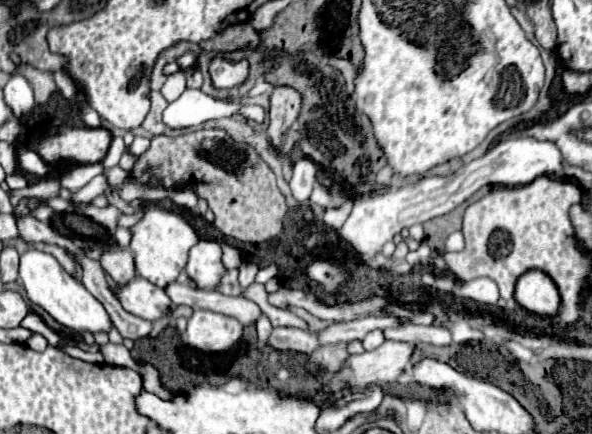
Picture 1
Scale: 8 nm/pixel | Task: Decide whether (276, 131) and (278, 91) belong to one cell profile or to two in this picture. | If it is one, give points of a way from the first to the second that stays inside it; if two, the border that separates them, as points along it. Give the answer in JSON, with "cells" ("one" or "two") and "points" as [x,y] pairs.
{"cells":"one","points":[[281,111]]}

